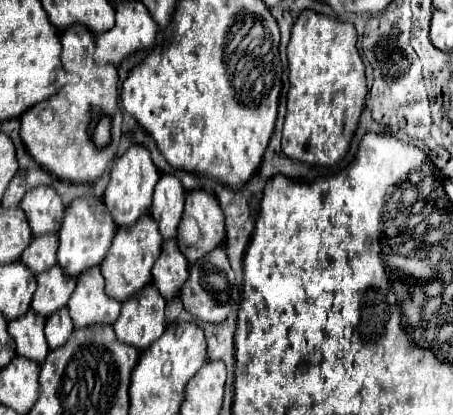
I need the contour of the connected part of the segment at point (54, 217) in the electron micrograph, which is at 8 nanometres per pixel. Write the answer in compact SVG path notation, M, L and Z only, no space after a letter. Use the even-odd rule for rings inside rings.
M46 185L34 187L30 193L26 193L20 207L28 217L34 237L40 237L46 233L58 233L58 229L62 227L62 217L66 207L60 195L52 187L46 187Z

